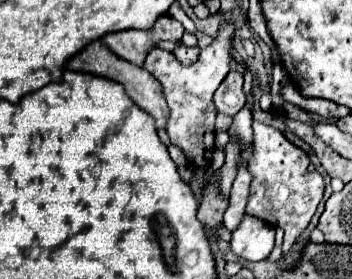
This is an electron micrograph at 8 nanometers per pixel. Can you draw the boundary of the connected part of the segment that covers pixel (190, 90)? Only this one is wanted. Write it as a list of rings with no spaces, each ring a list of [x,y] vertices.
[[[226,21],[220,25],[218,35],[212,39],[212,43],[202,49],[198,61],[194,65],[180,65],[176,57],[170,51],[164,49],[152,49],[146,57],[144,69],[152,73],[164,87],[164,95],[170,107],[170,119],[168,119],[168,135],[172,145],[180,147],[186,155],[186,159],[194,167],[208,167],[212,161],[212,149],[214,149],[214,119],[216,109],[212,103],[212,95],[222,83],[222,79],[230,71],[232,61],[232,39],[236,35],[236,25]]]

